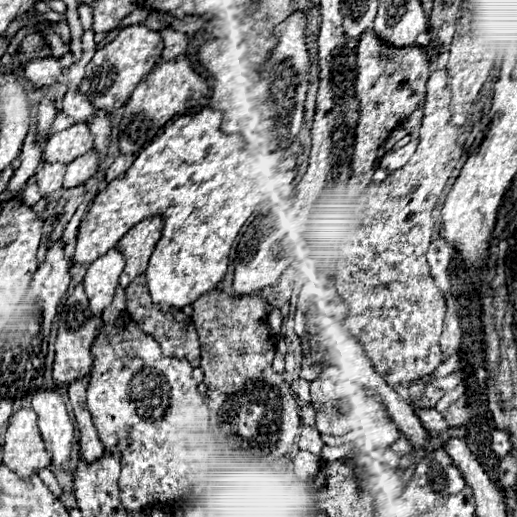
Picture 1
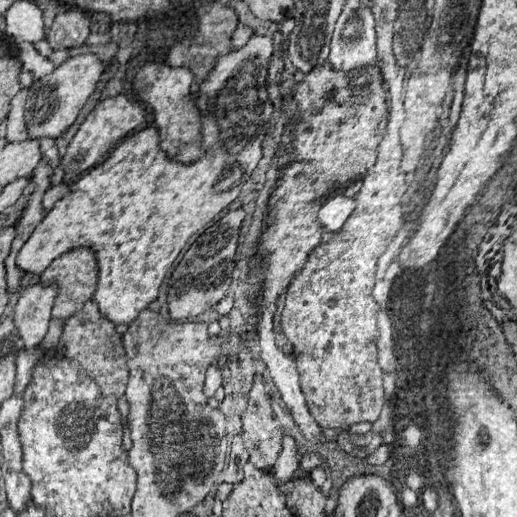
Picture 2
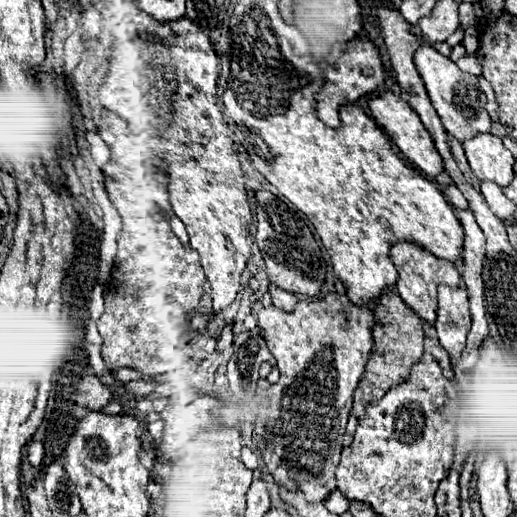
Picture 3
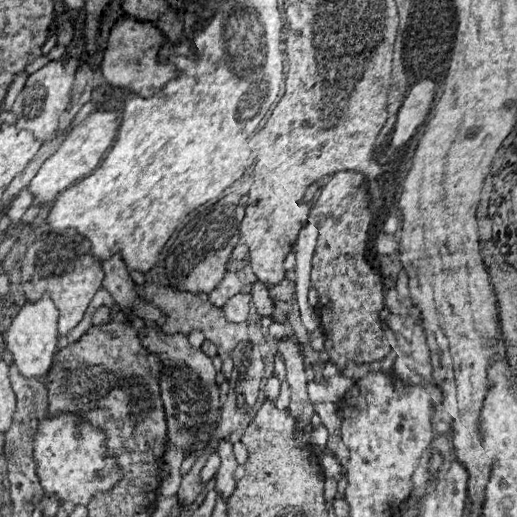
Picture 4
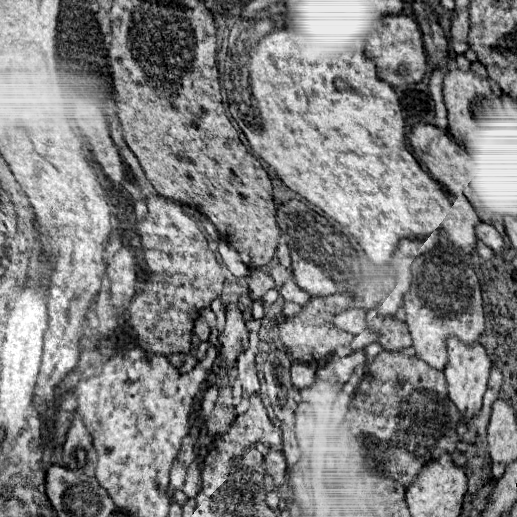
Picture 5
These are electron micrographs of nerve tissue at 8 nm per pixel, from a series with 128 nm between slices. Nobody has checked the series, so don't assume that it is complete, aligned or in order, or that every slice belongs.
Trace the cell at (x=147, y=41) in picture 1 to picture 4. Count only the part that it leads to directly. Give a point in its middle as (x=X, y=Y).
(x=47, y=94)

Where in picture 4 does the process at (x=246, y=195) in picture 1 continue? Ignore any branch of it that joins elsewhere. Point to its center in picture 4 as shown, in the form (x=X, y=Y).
(x=181, y=149)

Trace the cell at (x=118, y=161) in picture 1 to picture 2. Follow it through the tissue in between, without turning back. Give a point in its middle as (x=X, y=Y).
(x=52, y=196)

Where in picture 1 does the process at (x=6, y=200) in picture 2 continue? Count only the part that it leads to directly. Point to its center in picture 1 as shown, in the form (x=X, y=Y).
(x=84, y=167)

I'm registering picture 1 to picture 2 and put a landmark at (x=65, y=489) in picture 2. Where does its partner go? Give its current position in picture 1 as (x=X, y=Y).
(x=138, y=468)

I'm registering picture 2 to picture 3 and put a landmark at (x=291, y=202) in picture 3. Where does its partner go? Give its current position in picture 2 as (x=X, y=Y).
(x=201, y=223)

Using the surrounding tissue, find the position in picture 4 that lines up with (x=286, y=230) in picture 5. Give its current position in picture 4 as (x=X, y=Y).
(x=231, y=225)

